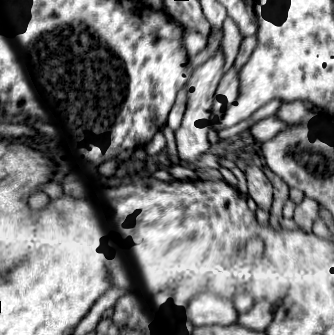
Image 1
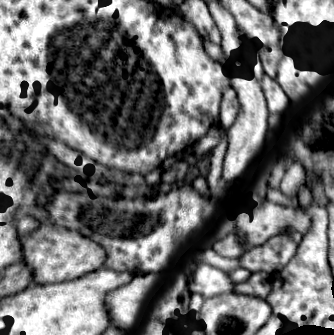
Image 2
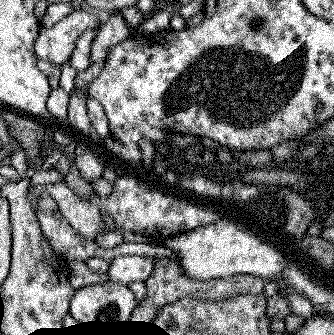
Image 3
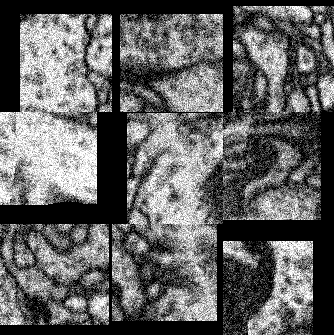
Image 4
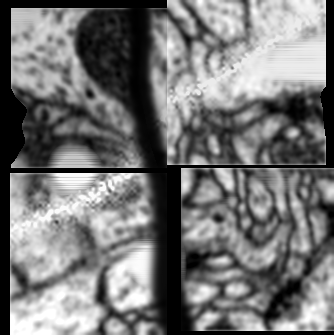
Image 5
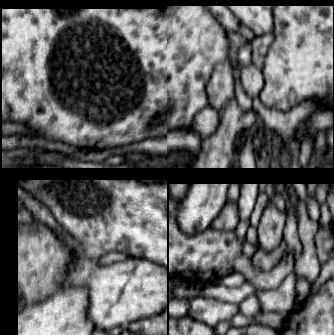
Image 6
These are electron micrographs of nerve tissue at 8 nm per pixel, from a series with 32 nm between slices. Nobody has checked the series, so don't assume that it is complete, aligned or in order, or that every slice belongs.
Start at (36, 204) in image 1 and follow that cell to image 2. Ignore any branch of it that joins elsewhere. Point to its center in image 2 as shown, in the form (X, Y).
(26, 225)

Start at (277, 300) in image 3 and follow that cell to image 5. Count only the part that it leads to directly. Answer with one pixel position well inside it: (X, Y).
(117, 333)

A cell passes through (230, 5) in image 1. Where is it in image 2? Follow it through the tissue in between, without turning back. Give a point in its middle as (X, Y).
(261, 29)

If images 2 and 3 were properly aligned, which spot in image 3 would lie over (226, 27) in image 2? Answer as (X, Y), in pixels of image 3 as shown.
(85, 42)

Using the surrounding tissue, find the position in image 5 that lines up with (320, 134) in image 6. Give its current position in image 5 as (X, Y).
(278, 131)

